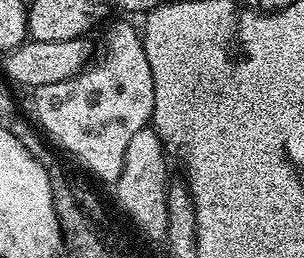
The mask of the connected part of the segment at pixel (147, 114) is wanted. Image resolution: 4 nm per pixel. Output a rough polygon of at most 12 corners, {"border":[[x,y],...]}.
{"border":[[137,26],[31,97],[35,124],[98,180],[122,175],[154,111]]}

